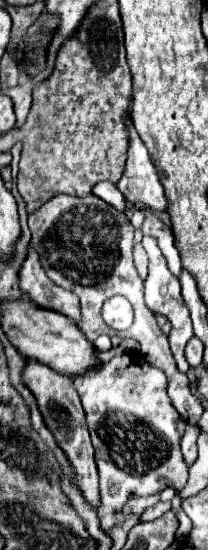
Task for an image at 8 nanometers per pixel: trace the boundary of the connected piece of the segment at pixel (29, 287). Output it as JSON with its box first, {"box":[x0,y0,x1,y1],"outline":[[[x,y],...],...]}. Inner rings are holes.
{"box":[19,248,81,322],"outline":[[[29,248],[27,260],[19,272],[19,286],[27,292],[29,300],[35,304],[41,304],[43,308],[51,308],[53,312],[59,312],[75,322],[79,322],[81,310],[79,310],[79,298],[65,288],[59,288],[53,280],[47,278],[45,270],[39,264],[39,256],[35,250]]]}

